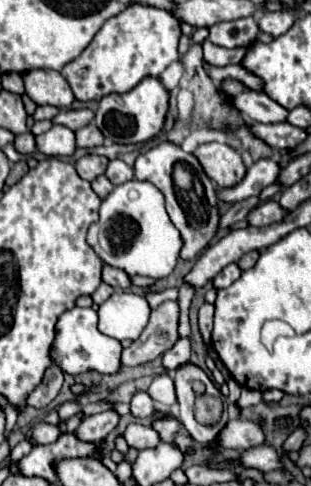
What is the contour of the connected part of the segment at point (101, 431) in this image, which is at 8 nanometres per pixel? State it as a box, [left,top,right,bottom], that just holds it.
[75,410,119,442]

